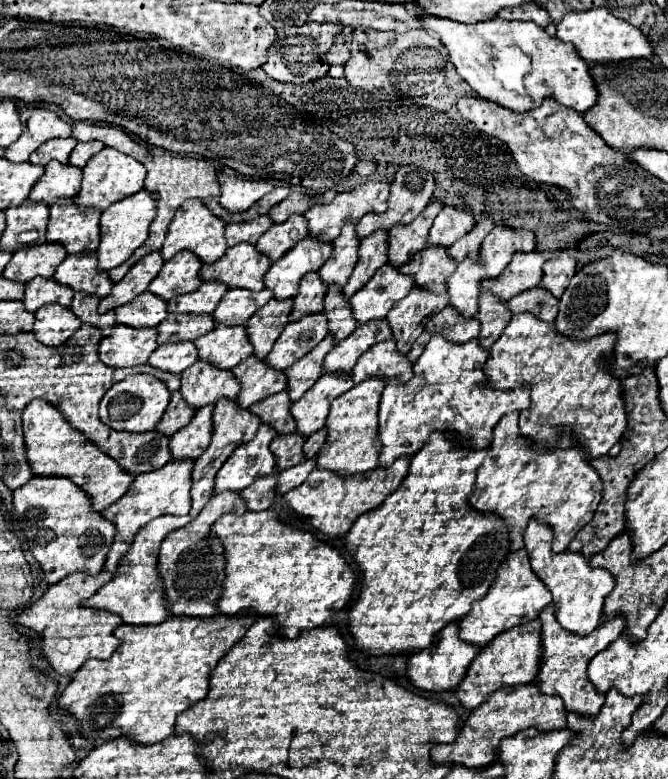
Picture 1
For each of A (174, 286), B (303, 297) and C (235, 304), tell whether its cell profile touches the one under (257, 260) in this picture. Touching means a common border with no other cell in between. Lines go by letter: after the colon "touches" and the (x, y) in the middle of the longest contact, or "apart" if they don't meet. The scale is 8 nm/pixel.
A: touches (199, 272)
B: apart
C: touches (247, 288)

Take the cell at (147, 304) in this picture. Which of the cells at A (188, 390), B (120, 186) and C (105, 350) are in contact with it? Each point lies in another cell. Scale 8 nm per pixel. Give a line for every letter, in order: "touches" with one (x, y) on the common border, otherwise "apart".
A: apart
B: apart
C: touches (135, 327)

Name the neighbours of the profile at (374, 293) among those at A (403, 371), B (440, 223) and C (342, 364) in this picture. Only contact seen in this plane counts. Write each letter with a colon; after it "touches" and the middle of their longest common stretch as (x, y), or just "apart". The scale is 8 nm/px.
A: apart
B: apart
C: touches (372, 320)

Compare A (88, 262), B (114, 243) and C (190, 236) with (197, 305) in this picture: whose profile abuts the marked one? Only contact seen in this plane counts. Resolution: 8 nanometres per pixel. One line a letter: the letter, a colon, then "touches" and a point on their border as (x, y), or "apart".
A: apart
B: apart
C: apart

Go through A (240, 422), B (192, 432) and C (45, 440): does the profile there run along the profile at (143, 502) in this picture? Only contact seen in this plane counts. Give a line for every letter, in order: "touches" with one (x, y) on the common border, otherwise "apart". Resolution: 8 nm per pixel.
A: touches (191, 487)
B: touches (183, 459)
C: touches (121, 497)

